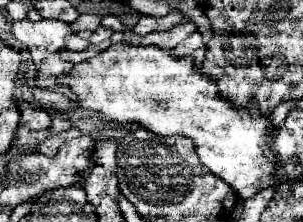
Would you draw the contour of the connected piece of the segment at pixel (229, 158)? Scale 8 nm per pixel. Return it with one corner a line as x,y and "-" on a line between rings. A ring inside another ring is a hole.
113,44
101,54
84,62
84,65
83,68
81,66
73,68
73,71
83,70
83,72
71,72
57,78
57,84
69,88
79,106
99,112
107,116
111,122
121,126
137,124
151,130
157,136
181,134
191,138
199,148
201,164
207,166
215,176
225,180
229,186
233,186
241,198
253,198
259,190
277,184
273,176
271,142
265,142
265,130
271,126
267,116
261,116
255,106
241,110
229,106
229,102
225,102
219,96
217,86
201,70
195,70
193,60
175,58
167,50
161,50
157,46

